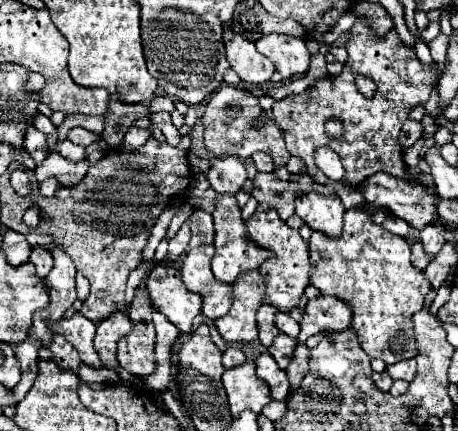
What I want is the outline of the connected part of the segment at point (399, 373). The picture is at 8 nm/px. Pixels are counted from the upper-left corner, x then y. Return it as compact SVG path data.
M410 358L410 360L402 360L402 362L396 362L392 366L386 366L388 374L392 376L392 380L408 380L412 382L414 374L416 374L416 360L415 358Z

